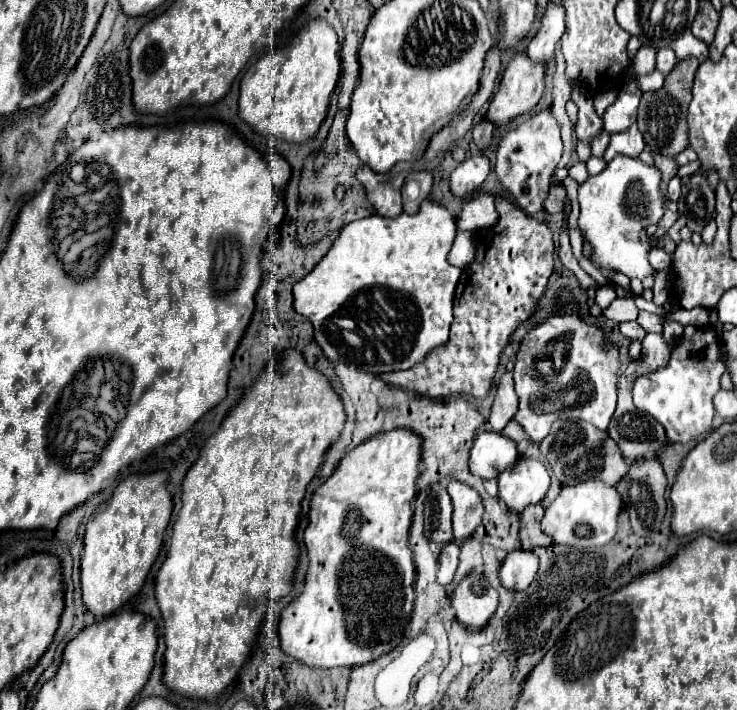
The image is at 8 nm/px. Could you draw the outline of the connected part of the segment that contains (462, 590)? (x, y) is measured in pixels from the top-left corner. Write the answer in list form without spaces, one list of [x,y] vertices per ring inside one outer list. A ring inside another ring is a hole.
[[[470,572],[452,592],[450,604],[456,610],[456,620],[468,628],[482,628],[498,606],[498,592],[480,572]]]

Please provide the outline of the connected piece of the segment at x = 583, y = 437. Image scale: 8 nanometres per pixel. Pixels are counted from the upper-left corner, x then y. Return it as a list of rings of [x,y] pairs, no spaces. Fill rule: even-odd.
[[[560,418],[552,426],[550,434],[540,442],[540,450],[564,486],[588,480],[602,480],[608,486],[616,486],[618,480],[628,472],[628,464],[624,462],[624,456],[620,454],[616,442],[608,438],[608,432],[602,432],[584,420]]]

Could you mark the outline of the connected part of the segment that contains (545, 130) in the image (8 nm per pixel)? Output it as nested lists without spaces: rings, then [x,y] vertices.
[[[550,108],[532,114],[528,120],[512,124],[502,136],[496,152],[494,170],[502,188],[510,194],[510,198],[528,214],[536,214],[542,210],[544,200],[548,196],[552,174],[562,156],[562,140],[560,126]]]

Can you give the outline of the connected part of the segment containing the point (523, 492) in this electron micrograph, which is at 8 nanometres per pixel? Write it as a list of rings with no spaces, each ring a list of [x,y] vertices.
[[[520,458],[512,468],[498,474],[498,498],[520,512],[530,504],[538,504],[550,486],[550,474],[540,460]]]

